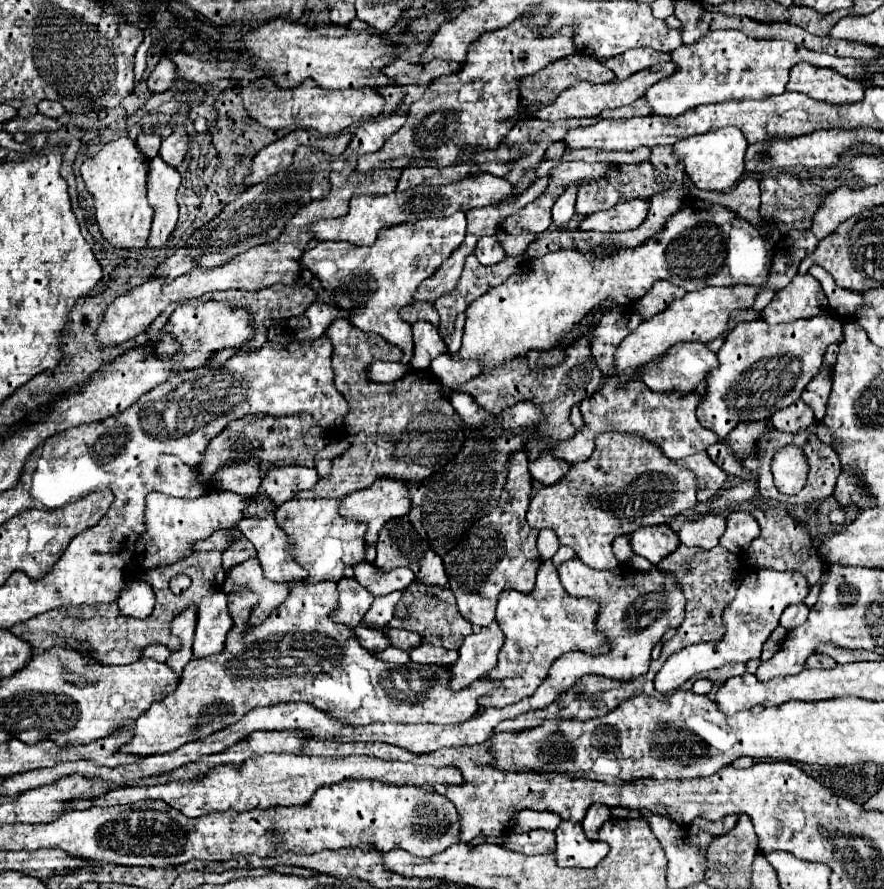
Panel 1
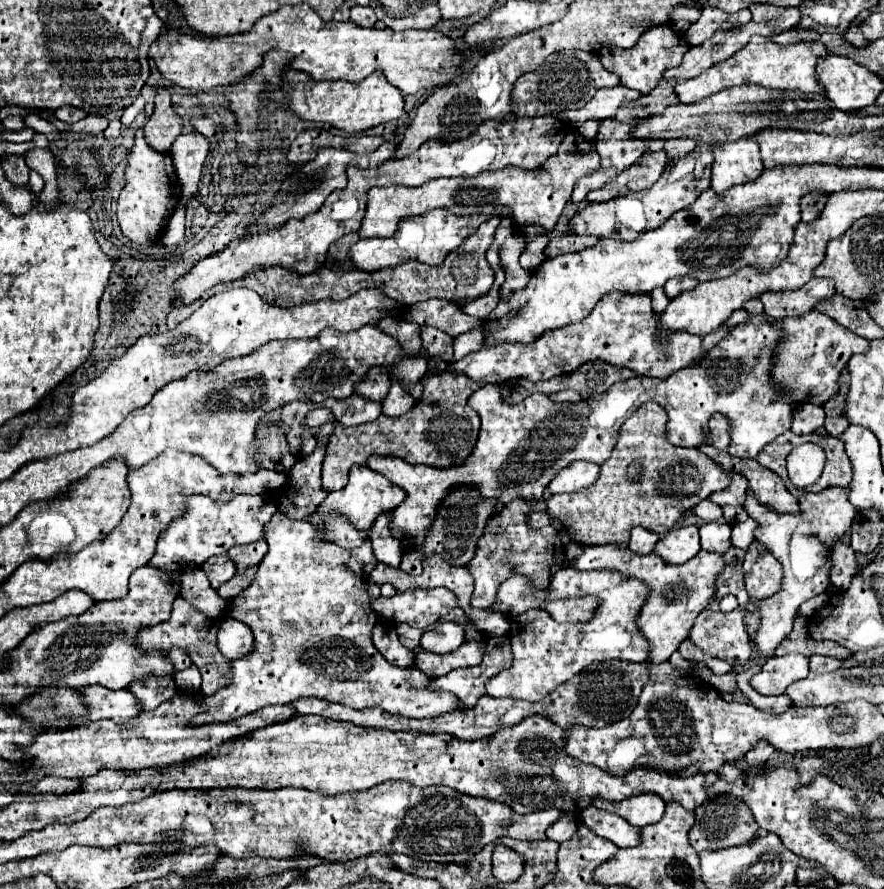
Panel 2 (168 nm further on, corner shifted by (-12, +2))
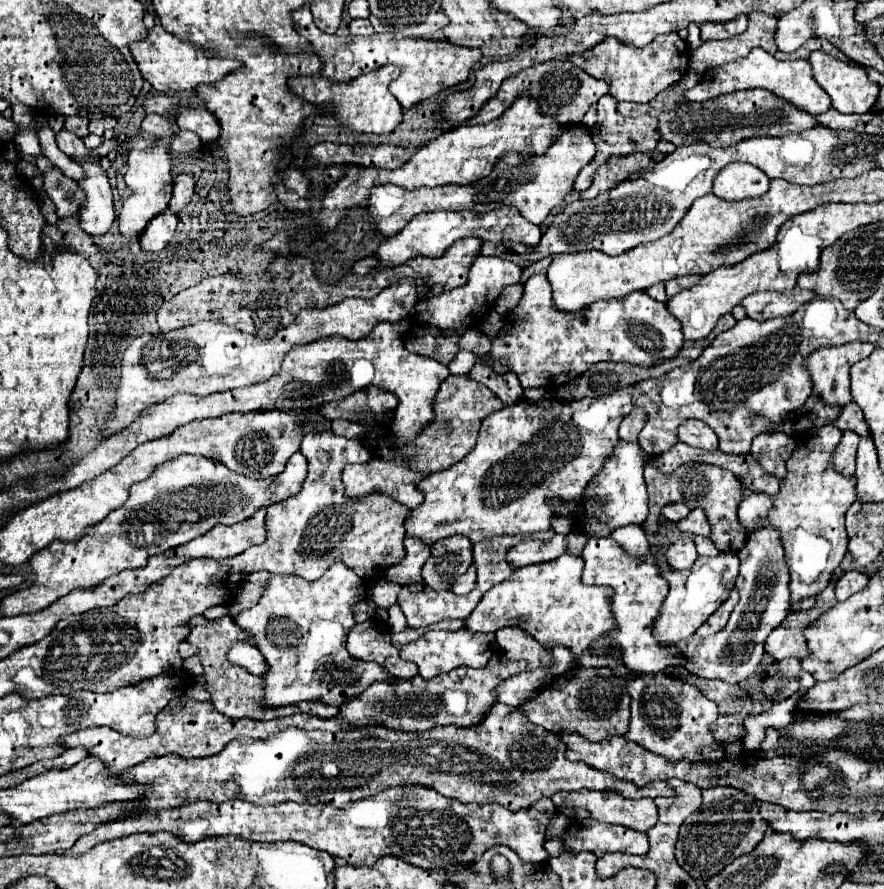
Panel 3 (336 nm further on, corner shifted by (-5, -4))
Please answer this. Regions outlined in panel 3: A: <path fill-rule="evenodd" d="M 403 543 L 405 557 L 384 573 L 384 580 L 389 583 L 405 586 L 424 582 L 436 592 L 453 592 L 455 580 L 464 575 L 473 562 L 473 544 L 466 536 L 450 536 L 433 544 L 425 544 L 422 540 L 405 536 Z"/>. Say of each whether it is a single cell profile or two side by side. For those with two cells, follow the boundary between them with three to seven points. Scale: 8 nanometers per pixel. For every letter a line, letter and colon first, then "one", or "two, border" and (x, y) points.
A: two, border (432, 544), (431, 554), (421, 566), (420, 574), (423, 581)

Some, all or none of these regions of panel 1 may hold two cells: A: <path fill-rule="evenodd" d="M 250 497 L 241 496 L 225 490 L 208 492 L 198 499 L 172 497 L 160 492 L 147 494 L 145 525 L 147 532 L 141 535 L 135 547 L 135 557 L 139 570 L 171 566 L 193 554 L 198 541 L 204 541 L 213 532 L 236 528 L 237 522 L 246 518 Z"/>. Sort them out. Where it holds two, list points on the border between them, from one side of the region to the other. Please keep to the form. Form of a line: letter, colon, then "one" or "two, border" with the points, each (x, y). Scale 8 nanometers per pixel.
A: one

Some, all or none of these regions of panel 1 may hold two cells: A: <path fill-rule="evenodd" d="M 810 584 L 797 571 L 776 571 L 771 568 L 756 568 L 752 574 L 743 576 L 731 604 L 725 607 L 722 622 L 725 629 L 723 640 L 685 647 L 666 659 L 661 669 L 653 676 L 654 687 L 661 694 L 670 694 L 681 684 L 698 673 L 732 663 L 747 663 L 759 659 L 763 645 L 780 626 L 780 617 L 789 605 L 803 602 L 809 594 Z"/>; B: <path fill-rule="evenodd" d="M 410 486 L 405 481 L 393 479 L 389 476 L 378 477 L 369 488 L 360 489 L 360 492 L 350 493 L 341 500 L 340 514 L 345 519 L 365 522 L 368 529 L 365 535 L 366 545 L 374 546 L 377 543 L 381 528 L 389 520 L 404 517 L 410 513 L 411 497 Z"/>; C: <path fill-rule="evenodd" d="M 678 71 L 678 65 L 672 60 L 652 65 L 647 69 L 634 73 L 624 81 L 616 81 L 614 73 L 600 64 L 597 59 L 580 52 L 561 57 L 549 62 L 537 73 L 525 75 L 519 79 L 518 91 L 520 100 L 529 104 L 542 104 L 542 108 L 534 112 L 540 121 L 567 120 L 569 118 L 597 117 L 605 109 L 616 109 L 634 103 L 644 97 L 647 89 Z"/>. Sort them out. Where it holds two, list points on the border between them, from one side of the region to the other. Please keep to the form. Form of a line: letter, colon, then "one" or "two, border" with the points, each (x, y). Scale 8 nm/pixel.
A: one
B: one
C: two, border (614, 80), (603, 83), (581, 80), (563, 91), (551, 104), (542, 106)

